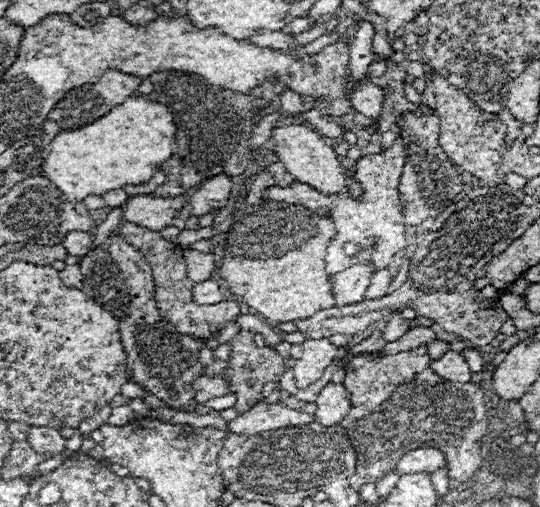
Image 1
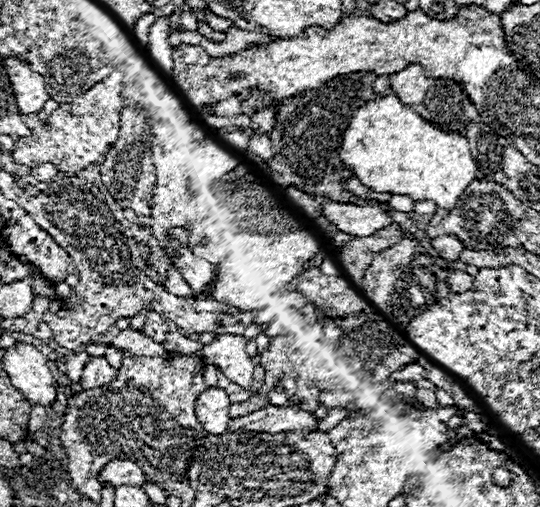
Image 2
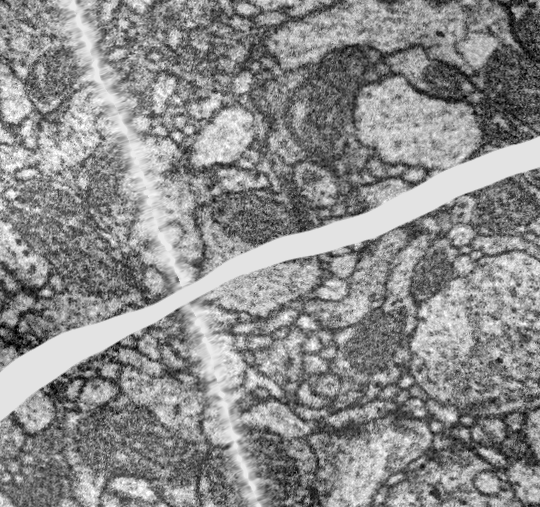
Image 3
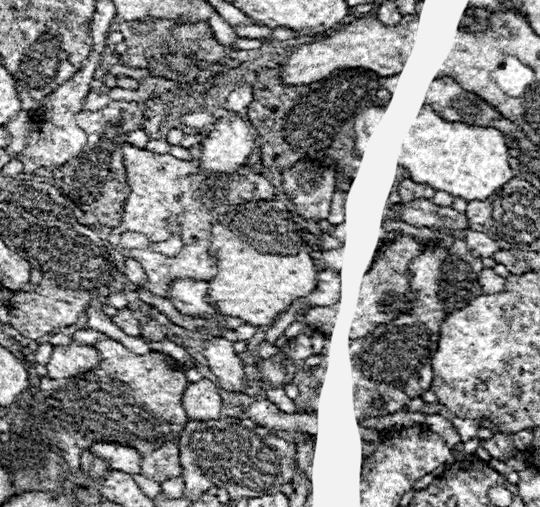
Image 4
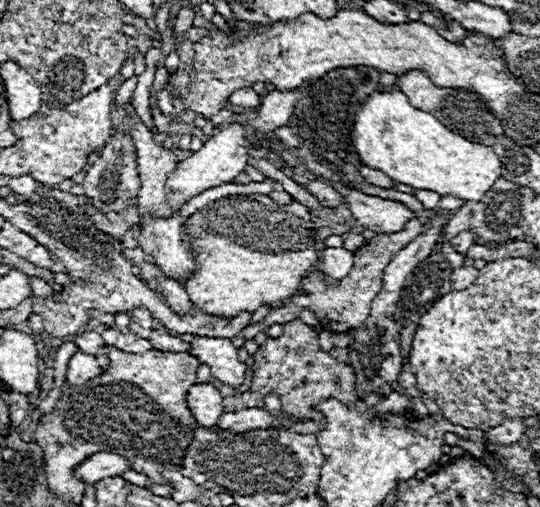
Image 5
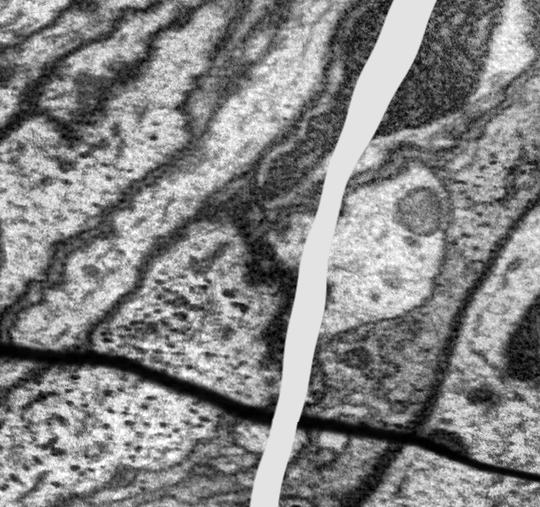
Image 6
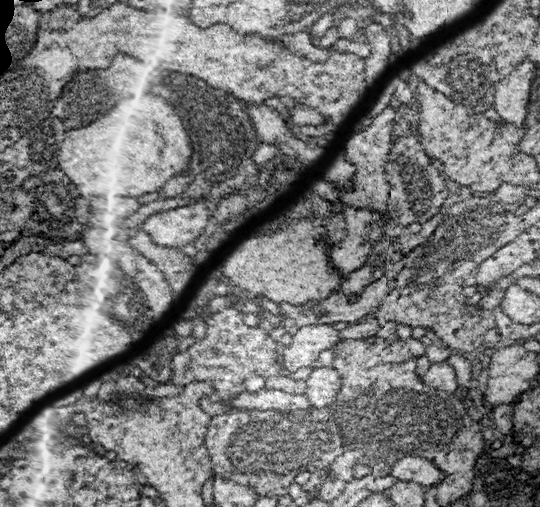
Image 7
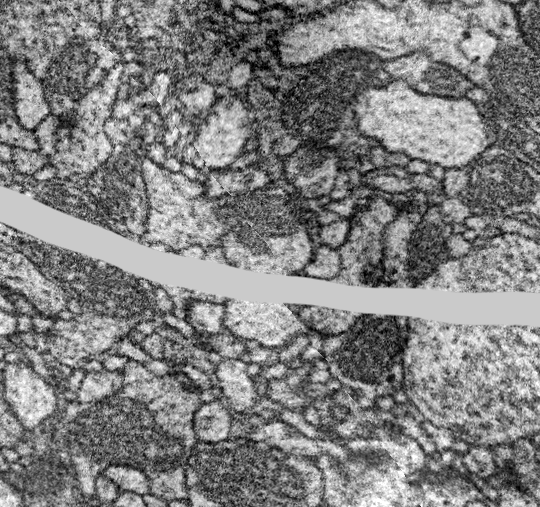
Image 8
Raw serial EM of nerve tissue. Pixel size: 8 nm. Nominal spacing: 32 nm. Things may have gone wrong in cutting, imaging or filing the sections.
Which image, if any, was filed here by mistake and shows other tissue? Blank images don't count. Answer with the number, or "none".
6

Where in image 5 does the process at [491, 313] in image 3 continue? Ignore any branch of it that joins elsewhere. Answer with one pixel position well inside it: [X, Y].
[506, 347]

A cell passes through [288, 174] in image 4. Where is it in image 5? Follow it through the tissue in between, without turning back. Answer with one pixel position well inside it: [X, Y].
[329, 198]

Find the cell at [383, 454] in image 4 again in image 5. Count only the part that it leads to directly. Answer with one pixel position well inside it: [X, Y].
[367, 456]

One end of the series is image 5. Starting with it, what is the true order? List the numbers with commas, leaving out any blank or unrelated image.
5, 7, 2, 1, 3, 8, 4

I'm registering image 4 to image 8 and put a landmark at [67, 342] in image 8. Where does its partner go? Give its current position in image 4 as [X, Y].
[29, 315]

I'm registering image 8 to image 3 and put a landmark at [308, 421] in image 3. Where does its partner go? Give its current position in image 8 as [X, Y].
[317, 440]

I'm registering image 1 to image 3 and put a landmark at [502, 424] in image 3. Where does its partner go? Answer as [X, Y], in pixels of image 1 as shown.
[34, 435]

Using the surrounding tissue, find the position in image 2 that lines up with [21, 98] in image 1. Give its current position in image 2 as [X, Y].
[504, 90]

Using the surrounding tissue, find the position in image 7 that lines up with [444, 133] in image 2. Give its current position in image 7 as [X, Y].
[89, 124]

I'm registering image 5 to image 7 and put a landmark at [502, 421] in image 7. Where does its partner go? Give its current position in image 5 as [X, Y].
[19, 412]

